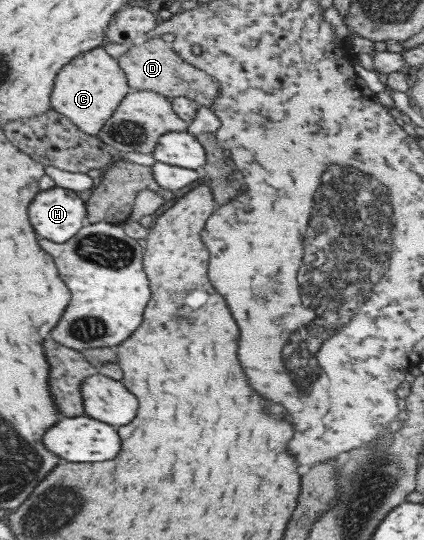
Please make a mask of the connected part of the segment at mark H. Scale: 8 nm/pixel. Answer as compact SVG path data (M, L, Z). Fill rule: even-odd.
M57 187L41 192L29 208L29 214L33 226L37 226L37 234L63 244L85 226L87 206L77 192Z

